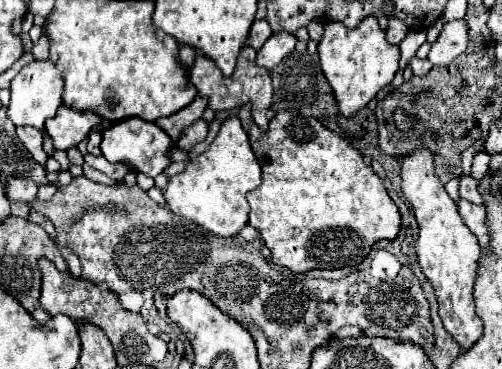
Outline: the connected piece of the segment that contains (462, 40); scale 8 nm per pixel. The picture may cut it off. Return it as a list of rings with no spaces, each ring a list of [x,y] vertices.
[[[451,20],[443,26],[439,38],[433,42],[431,52],[429,52],[429,60],[435,66],[445,66],[449,62],[453,62],[461,52],[465,52],[467,48],[467,26],[463,20]]]

